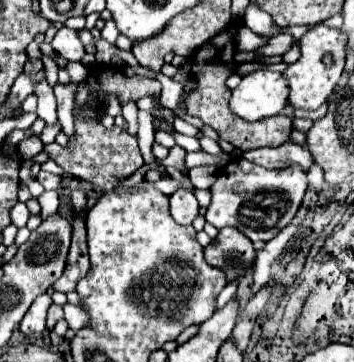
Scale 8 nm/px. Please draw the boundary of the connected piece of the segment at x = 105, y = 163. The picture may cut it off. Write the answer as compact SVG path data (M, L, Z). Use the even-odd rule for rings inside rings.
M84 116L78 120L78 130L76 130L74 138L68 142L68 148L62 148L60 144L52 142L52 144L44 146L44 152L66 174L72 174L94 186L110 188L110 190L116 188L122 178L128 178L130 174L134 174L138 168L144 166L144 158L140 154L140 148L138 148L138 142L134 136L130 136L126 130L116 128L116 126L106 130L102 124L90 122Z

